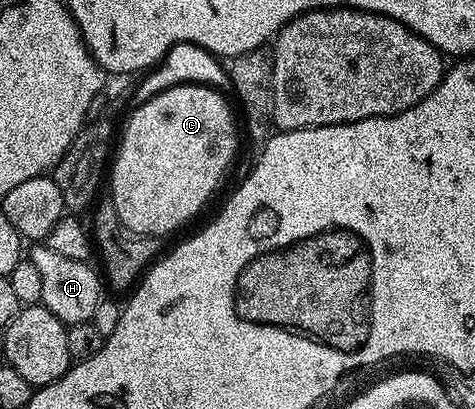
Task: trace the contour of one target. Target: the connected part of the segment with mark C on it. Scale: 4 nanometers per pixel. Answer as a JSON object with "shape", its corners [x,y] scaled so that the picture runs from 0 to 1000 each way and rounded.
{"shape":[[[366,210],[280,267],[253,337],[253,369],[242,369],[232,396],[232,482],[267,562],[314,577],[362,572],[436,499],[497,377],[497,298],[469,235],[444,210]]]}

